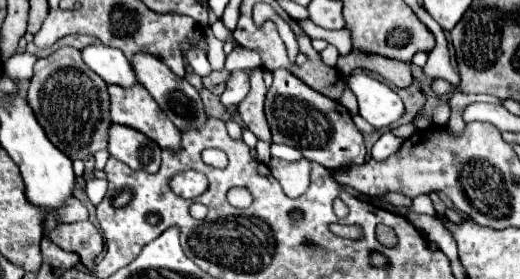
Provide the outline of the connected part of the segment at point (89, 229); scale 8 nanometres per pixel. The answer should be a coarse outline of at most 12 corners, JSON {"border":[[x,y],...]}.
{"border":[[89,220],[60,227],[52,235],[64,251],[86,263],[104,249]]}

